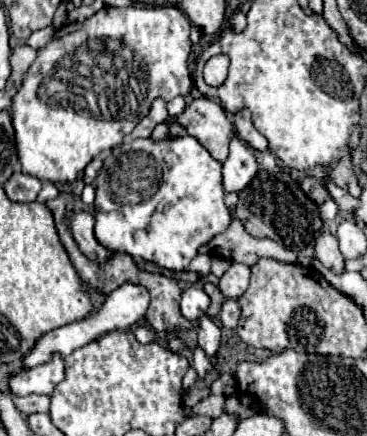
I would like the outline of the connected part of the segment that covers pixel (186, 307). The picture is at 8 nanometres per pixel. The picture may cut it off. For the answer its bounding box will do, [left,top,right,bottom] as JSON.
[181,287,209,321]

